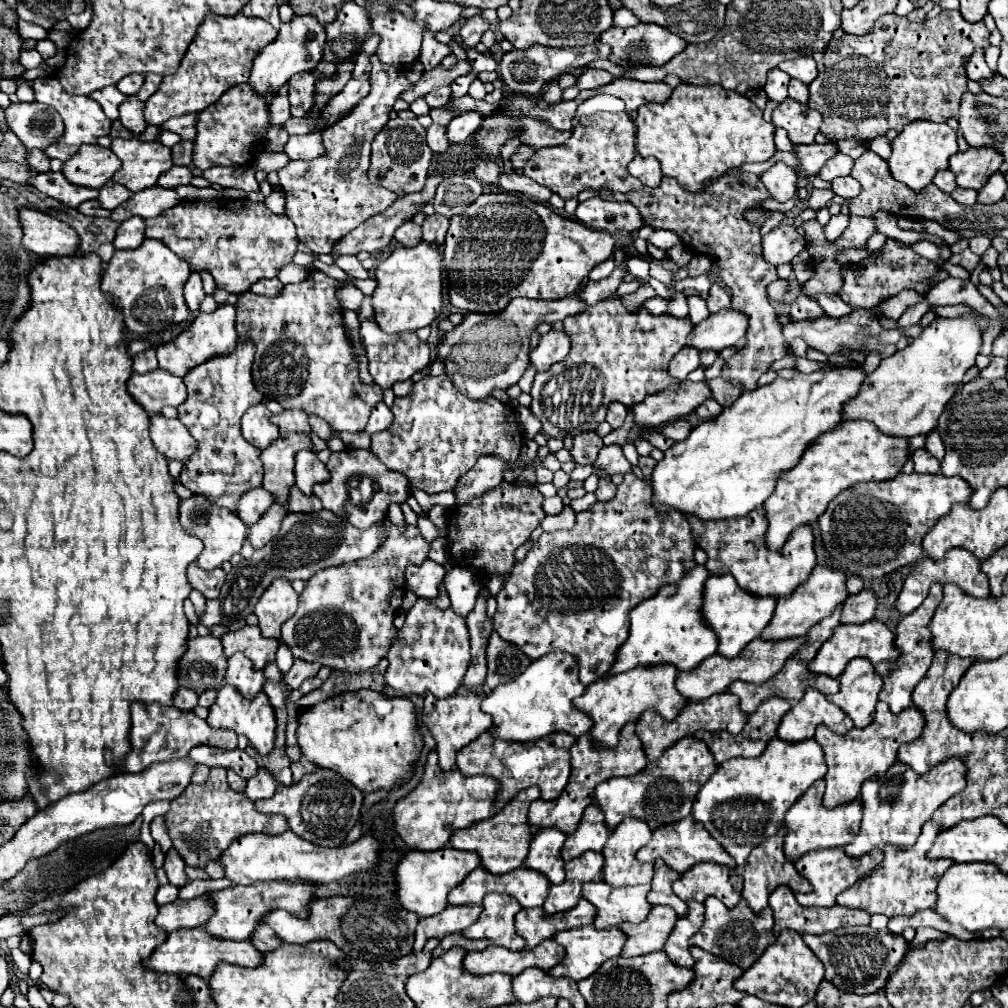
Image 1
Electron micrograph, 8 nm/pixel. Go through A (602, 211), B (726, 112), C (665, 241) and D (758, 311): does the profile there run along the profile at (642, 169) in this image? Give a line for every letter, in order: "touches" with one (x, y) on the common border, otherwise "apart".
A: apart
B: touches (655, 159)
C: apart
D: touches (654, 187)

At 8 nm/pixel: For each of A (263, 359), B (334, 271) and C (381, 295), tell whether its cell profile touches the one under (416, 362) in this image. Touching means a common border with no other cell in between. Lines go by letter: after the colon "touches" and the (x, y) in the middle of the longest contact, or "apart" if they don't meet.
A: touches (379, 386)
B: apart
C: touches (390, 333)

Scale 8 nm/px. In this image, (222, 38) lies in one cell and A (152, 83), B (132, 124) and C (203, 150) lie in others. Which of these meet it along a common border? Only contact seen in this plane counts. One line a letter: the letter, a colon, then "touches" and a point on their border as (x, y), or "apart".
A: touches (155, 91)
B: touches (143, 114)
C: touches (221, 96)

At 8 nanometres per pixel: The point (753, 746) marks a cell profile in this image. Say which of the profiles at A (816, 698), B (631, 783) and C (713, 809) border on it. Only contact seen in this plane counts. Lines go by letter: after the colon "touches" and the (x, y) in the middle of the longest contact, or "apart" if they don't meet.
A: touches (781, 719)
B: touches (707, 747)
C: touches (749, 757)

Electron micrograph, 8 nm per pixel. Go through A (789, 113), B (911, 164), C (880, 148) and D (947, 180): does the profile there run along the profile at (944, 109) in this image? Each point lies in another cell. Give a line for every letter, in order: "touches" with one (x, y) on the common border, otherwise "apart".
A: touches (819, 113)
B: touches (922, 119)
C: touches (877, 136)
D: apart

